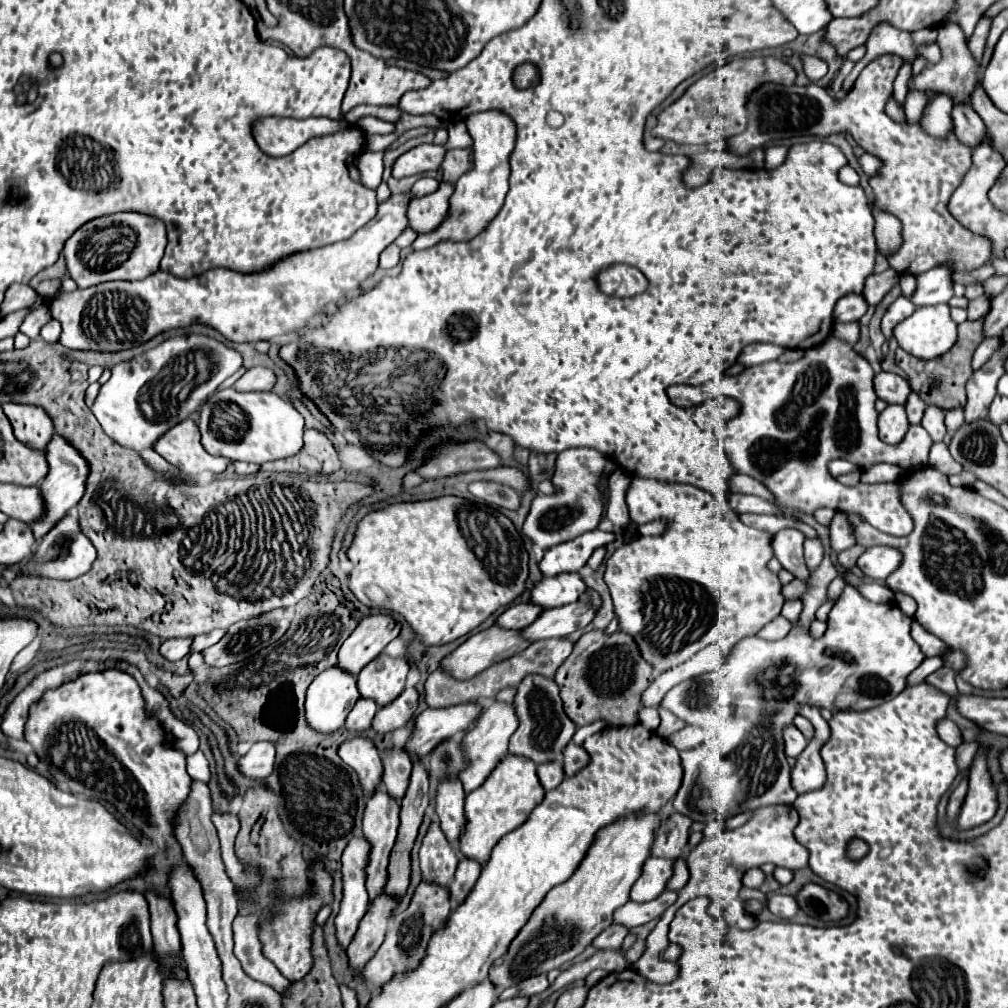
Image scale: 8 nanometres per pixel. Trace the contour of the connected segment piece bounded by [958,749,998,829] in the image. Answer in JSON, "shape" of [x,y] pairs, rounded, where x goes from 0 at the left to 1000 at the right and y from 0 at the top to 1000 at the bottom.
{"shape":[[[974,743],[962,759],[962,767],[960,767],[962,781],[960,781],[960,789],[956,793],[952,813],[950,813],[952,822],[962,822],[982,814],[990,803],[990,787],[980,767],[978,745],[980,743]]]}

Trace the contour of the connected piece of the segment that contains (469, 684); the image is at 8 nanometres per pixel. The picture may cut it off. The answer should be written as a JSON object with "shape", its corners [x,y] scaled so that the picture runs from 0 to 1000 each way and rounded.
{"shape":[[[562,632],[530,636],[522,646],[518,646],[518,648],[506,652],[506,654],[500,654],[496,658],[486,660],[486,664],[476,666],[474,670],[470,670],[464,676],[454,676],[444,666],[440,666],[440,664],[435,662],[423,674],[423,697],[425,697],[425,701],[446,701],[446,699],[474,695],[474,693],[490,693],[494,689],[494,686],[498,686],[498,682],[514,682],[514,678],[522,670],[538,670],[538,672],[548,674],[550,668],[552,668],[552,664],[567,648],[567,642],[569,642],[569,638],[565,634],[562,634]]]}

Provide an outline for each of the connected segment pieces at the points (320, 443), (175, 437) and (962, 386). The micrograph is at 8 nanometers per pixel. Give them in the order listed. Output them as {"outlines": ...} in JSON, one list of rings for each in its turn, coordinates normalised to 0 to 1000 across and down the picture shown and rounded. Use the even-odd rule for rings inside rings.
{"outlines":[[[[313,426],[302,428],[302,443],[292,453],[284,453],[278,457],[268,457],[258,463],[260,467],[286,467],[286,469],[331,469],[337,465],[335,449],[327,436]]],[[[185,416],[165,428],[165,432],[153,439],[153,447],[179,469],[188,473],[220,469],[228,459],[226,455],[204,449],[204,445],[198,441],[198,428],[190,416]]],[[[974,316],[972,318],[956,318],[956,320],[950,322],[950,338],[948,338],[948,342],[938,352],[933,352],[931,356],[915,358],[915,356],[909,356],[909,354],[901,352],[899,348],[891,346],[889,348],[889,362],[899,368],[905,388],[909,388],[917,396],[919,402],[929,402],[933,406],[956,404],[956,400],[958,400],[958,378],[966,370],[964,364],[962,364],[964,350],[974,340],[974,336],[976,336]]]]}

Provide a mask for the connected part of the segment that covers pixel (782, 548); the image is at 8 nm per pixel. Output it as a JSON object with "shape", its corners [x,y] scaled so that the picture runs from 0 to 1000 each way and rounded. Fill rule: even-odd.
{"shape":[[[792,525],[772,527],[766,535],[768,553],[776,559],[778,564],[788,568],[792,574],[802,574],[804,566],[798,559],[798,529]]]}

